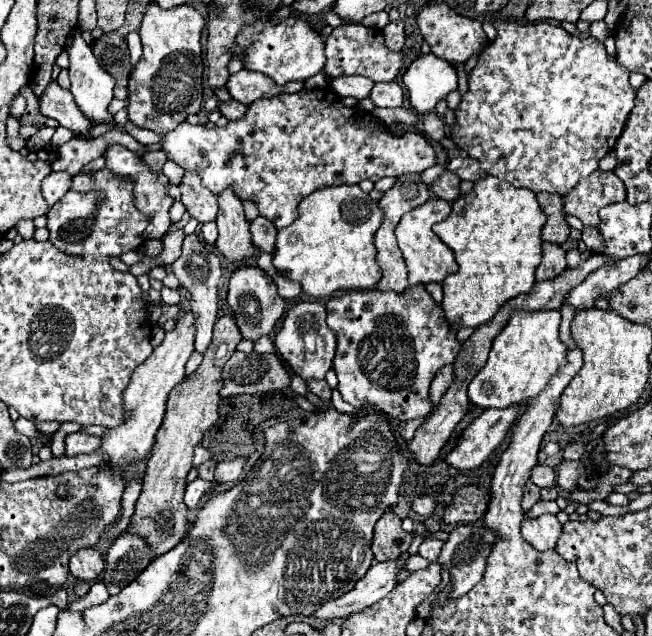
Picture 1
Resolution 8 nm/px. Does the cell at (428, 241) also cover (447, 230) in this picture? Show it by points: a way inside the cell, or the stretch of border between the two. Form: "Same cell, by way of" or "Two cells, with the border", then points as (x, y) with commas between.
Two cells, with the border (441, 283), (448, 274), (458, 271), (458, 263), (452, 249), (442, 242), (442, 239), (432, 228), (434, 224), (448, 218), (452, 209), (452, 203)

